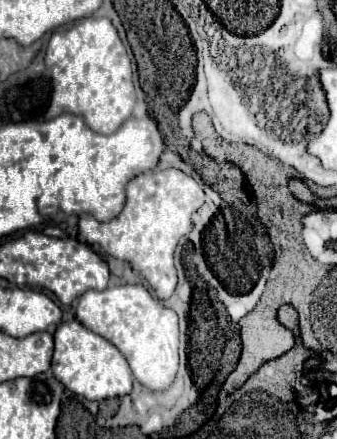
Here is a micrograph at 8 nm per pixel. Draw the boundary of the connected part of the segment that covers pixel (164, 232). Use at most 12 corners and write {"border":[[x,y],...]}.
{"border":[[177,168],[129,180],[121,214],[79,218],[100,256],[135,266],[165,300],[173,252],[205,192]]}

